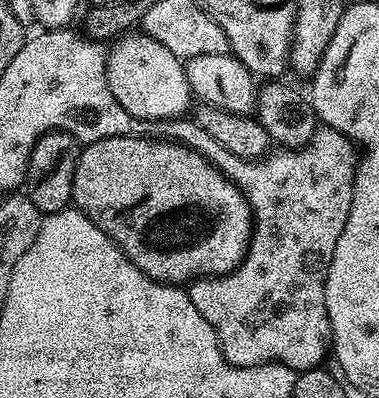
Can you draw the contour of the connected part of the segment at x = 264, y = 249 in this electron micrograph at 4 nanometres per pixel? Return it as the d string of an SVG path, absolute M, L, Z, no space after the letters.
M181 117L171 121L164 121L159 124L159 127L159 136L167 139L169 143L180 143L183 147L189 147L198 152L199 155L206 156L244 194L252 210L252 240L248 246L248 252L244 254L244 259L241 263L233 271L225 275L193 279L186 287L190 301L194 301L194 309L198 309L198 313L202 313L202 317L206 317L206 321L210 321L210 325L218 337L220 348L226 357L226 361L230 361L239 367L253 367L259 363L273 362L280 364L281 368L287 370L289 367L292 373L311 371L312 368L321 366L330 355L330 348L332 346L330 317L326 313L326 277L330 269L330 261L334 257L334 245L346 225L346 217L350 217L352 186L354 185L356 165L358 162L358 151L352 140L347 139L342 133L338 133L338 129L320 125L317 126L315 133L310 136L303 147L297 147L295 149L272 149L262 159L243 159L235 153L230 153L230 149L222 146L214 137L206 133L205 129L202 129L202 125L193 121L191 118Z

